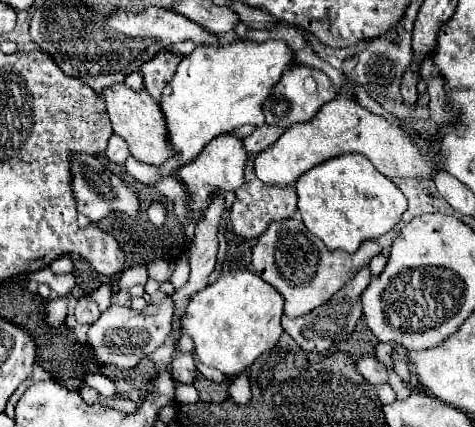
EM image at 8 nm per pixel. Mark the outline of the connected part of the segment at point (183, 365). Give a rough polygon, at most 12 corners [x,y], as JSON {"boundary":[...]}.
{"boundary":[[173,354],[171,378],[193,384],[193,354]]}

